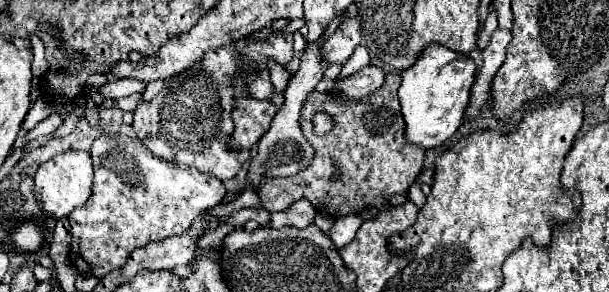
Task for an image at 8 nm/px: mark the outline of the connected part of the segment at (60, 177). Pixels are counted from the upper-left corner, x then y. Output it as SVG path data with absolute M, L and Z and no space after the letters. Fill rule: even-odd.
M65 151L47 163L41 163L35 173L35 199L43 207L43 211L53 219L69 217L69 213L77 207L83 207L91 197L91 181L93 167L91 157L85 151Z

